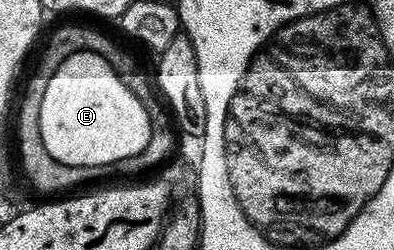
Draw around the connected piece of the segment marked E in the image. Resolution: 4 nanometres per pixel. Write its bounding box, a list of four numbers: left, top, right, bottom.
[41,52,151,166]

